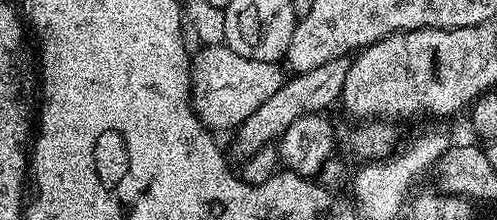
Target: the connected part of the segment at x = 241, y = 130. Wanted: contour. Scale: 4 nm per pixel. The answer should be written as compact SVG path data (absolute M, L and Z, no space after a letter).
M340 56L337 60L323 62L323 66L315 66L315 70L290 75L284 86L275 90L275 94L271 94L271 98L267 98L267 102L263 102L263 106L259 106L259 110L255 110L255 114L251 114L251 118L244 120L232 133L234 154L253 156L272 140L273 143L280 141L281 135L287 130L287 126L291 126L291 122L295 122L295 118L321 114L329 110L325 108L336 105L341 99L349 61L349 56Z

